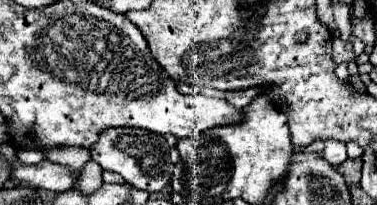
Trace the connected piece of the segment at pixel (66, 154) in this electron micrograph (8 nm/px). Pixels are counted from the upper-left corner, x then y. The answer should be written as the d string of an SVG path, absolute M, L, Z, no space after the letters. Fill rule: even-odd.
M61 146L61 148L43 148L43 154L49 162L53 164L63 164L69 166L73 172L81 172L83 164L91 160L87 148L77 148L77 146Z

